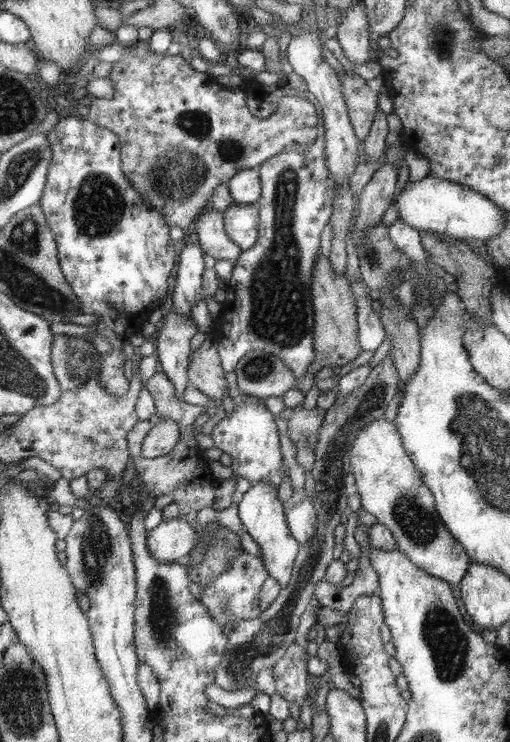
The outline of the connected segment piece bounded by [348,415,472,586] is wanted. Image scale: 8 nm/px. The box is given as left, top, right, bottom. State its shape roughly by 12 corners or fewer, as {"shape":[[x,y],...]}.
{"shape":[[384,415],[348,454],[396,550],[455,586],[472,559]]}

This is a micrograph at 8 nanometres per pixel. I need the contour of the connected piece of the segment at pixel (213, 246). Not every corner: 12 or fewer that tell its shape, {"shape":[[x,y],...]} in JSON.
{"shape":[[210,205],[192,230],[200,249],[236,264],[244,252]]}

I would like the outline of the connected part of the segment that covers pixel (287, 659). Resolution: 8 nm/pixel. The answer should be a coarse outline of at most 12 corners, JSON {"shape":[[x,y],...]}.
{"shape":[[294,644],[274,664],[276,694],[304,705],[307,651]]}

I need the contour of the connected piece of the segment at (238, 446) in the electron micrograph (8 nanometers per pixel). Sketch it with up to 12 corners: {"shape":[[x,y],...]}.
{"shape":[[235,405],[212,430],[234,476],[282,485],[284,458],[274,416]]}

